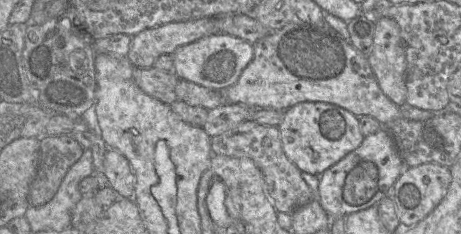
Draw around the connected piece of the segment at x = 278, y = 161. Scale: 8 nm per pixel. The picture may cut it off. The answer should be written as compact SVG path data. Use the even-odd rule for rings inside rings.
M248 119L236 127L211 137L213 155L247 157L261 170L266 193L276 211L292 214L313 199L312 192L301 176L301 171L287 158L283 151L277 126L267 126Z

